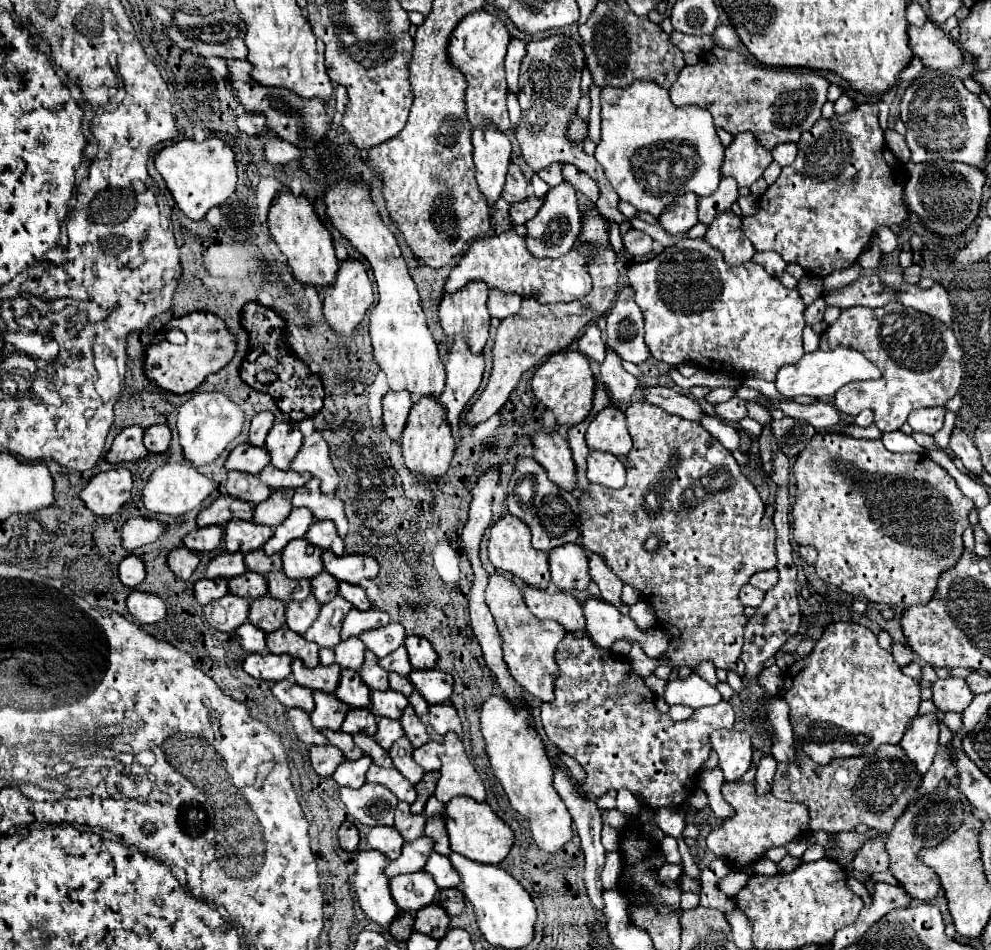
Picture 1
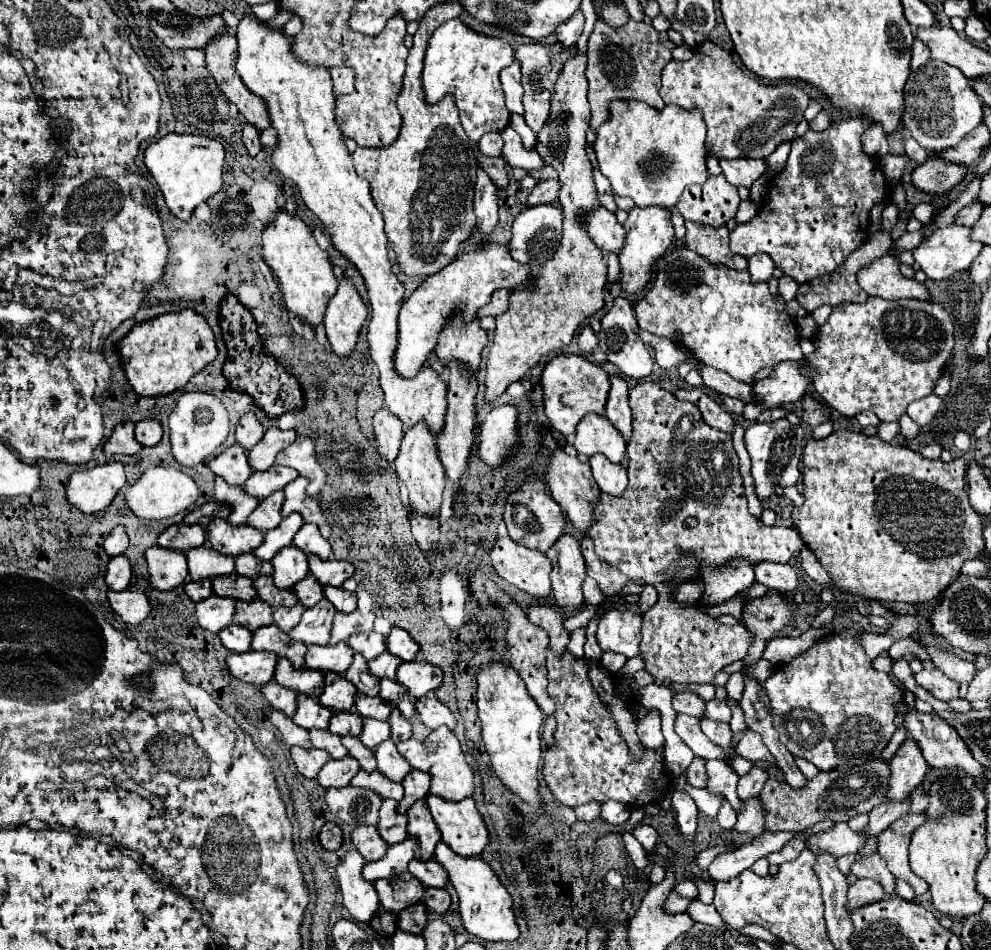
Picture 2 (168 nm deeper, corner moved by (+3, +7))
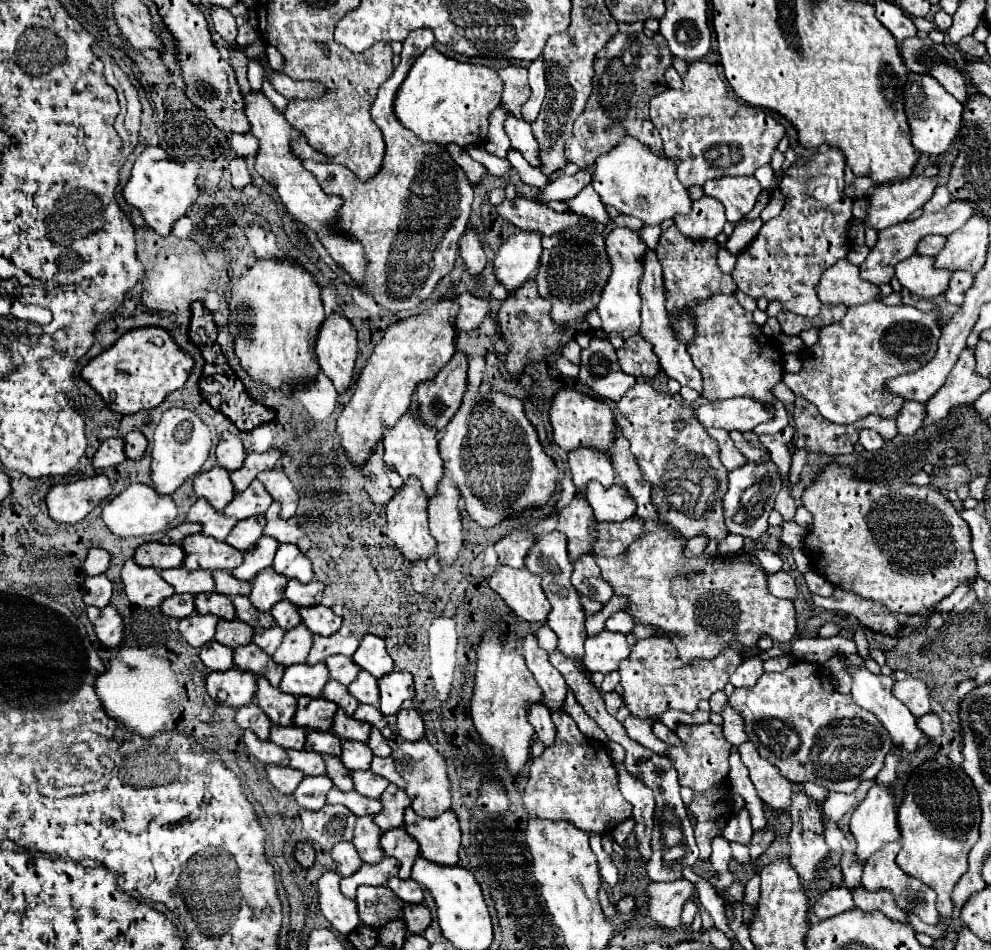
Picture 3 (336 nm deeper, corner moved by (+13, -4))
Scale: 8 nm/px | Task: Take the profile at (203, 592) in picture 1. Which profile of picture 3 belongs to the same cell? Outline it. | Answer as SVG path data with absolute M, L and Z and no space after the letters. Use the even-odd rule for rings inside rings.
M171 595L169 599L165 599L161 603L161 611L165 615L171 615L171 617L177 617L177 619L183 619L187 615L191 615L195 611L195 597L193 595Z

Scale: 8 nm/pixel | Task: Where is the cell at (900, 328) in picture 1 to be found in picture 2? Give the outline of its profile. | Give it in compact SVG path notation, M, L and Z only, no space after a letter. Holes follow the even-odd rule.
M869 298L863 304L839 304L829 320L819 326L811 338L815 350L805 356L801 372L811 378L815 394L835 412L857 416L863 410L873 410L881 422L899 420L913 400L931 394L933 384L943 374L945 362L953 354L953 322L943 304L933 300L883 300Z

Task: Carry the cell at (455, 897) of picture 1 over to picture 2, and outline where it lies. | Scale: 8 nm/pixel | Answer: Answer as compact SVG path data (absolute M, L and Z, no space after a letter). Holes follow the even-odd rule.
M425 888L423 904L427 906L429 914L445 914L451 904L451 898L443 888Z

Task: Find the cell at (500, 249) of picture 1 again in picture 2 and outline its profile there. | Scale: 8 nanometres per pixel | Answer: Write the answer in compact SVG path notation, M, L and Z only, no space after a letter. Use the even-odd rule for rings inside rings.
M483 244L471 252L457 256L447 268L427 278L401 306L399 312L399 332L397 332L397 350L393 354L395 372L403 378L415 376L427 362L429 354L435 350L439 332L445 322L453 316L461 316L471 322L481 306L485 306L491 294L499 288L517 290L531 286L531 268L527 264L519 264L511 258L507 246L499 244ZM507 274L507 278L503 278Z

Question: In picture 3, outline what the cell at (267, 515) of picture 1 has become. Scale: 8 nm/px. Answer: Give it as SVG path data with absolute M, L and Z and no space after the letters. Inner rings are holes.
M263 513L255 515L255 517L249 517L245 521L239 521L233 527L233 531L227 535L225 541L239 551L247 551L263 535L263 527L265 527L265 515Z

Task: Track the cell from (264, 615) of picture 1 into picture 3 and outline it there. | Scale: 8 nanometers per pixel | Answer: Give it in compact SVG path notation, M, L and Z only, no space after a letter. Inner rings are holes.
M221 619L217 625L217 633L215 639L231 649L247 645L253 639L253 627L249 627L247 623L241 623L241 619Z

